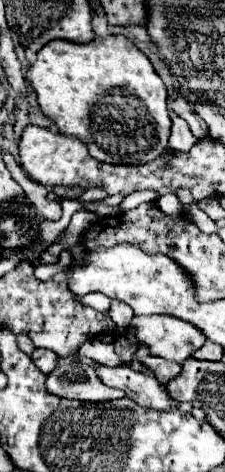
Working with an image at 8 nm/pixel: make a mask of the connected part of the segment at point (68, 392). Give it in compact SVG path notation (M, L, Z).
M71 362L57 366L47 378L47 390L61 398L75 398L75 400L89 400L89 402L105 402L123 398L125 392L105 386L93 366Z

